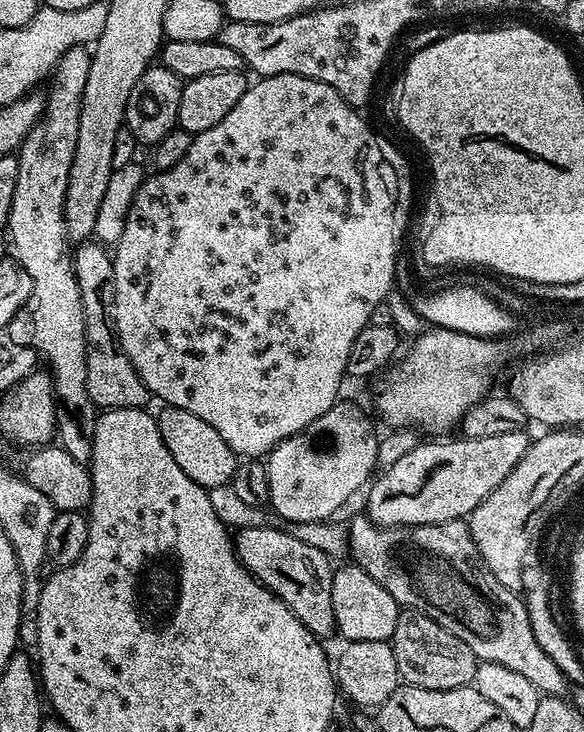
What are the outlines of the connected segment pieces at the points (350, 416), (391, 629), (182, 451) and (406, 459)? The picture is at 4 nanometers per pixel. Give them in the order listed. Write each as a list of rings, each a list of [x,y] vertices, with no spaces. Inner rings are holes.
[[[337,401],[305,431],[283,440],[267,453],[264,465],[269,507],[291,525],[323,523],[335,517],[332,515],[373,477],[378,466],[379,439],[371,420],[358,405]],[[321,435],[329,438],[328,448],[314,446],[314,438]]]
[[[345,563],[345,568],[337,567],[332,573],[330,586],[330,602],[334,602],[334,618],[336,619],[336,632],[344,635],[348,642],[382,642],[391,641],[398,626],[401,606],[383,586],[378,586],[366,570],[356,564]]]
[[[167,406],[161,409],[156,416],[156,425],[162,434],[162,442],[166,442],[166,450],[170,450],[182,474],[186,474],[186,478],[198,482],[198,486],[206,489],[231,484],[238,457],[236,451],[226,442],[226,438],[222,438],[222,434],[218,434],[218,430],[210,426],[210,422],[202,422],[202,418],[190,414],[190,410]]]
[[[522,431],[514,434],[494,434],[491,438],[436,438],[433,439],[436,440],[433,444],[420,442],[416,448],[403,455],[394,465],[383,469],[371,481],[367,489],[368,519],[379,524],[381,528],[417,528],[423,524],[464,520],[498,487],[502,478],[506,478],[506,474],[510,474],[510,470],[518,466],[530,443],[528,435],[527,431]]]

